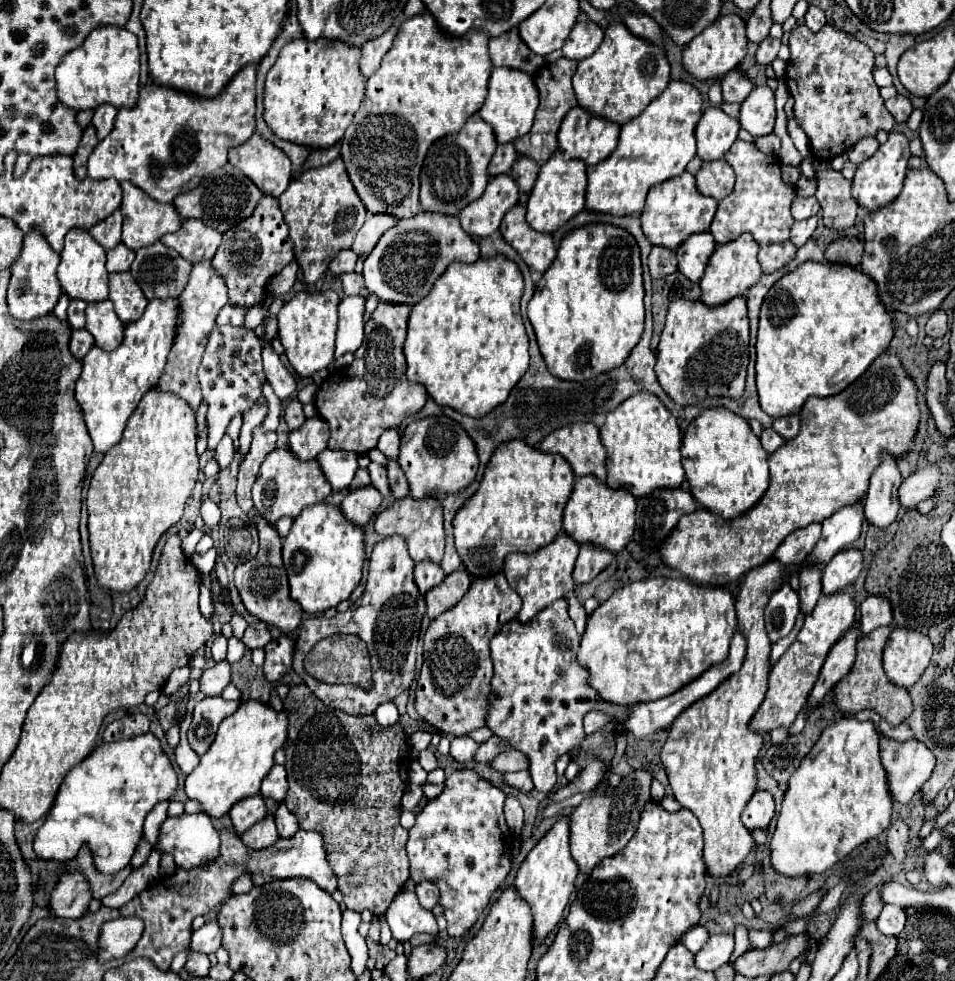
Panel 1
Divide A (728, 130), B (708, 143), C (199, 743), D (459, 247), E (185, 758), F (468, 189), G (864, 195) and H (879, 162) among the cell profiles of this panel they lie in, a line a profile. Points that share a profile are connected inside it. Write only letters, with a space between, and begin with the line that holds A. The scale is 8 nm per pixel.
A B
C
D
E
F
G H

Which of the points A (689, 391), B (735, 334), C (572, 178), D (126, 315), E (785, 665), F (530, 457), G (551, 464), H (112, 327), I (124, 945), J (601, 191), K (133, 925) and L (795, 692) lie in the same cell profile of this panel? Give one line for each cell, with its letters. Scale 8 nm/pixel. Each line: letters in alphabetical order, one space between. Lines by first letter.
A B
C
D
E L
F G
H
I K
J

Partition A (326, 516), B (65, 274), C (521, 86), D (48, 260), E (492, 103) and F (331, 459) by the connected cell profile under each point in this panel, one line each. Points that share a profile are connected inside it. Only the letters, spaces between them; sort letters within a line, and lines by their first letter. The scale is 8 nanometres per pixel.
A
B
C E
D
F

